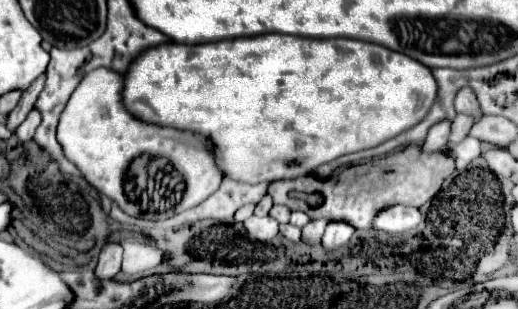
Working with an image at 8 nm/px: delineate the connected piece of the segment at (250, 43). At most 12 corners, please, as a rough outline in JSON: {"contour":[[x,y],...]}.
{"contour":[[164,43],[138,121],[224,177],[310,175],[416,125],[426,65],[376,43]]}

